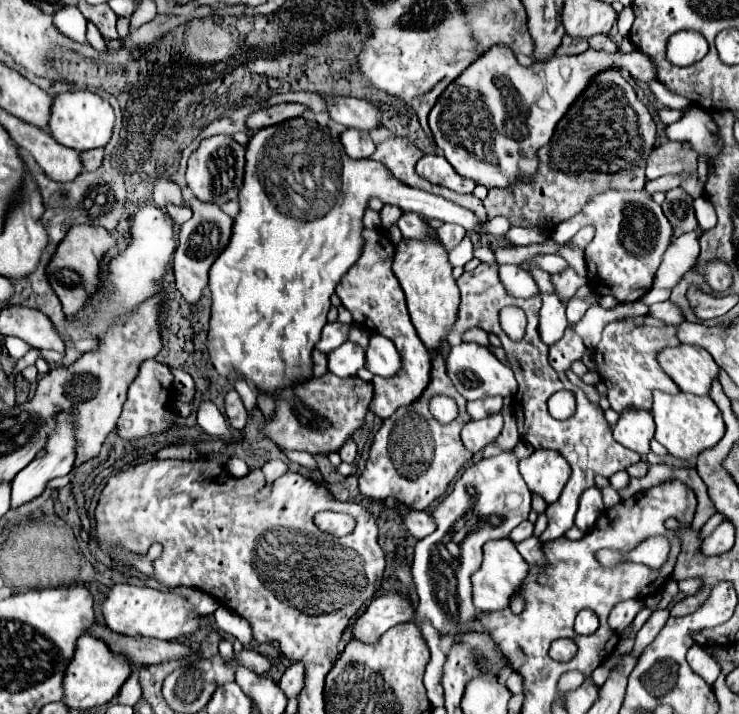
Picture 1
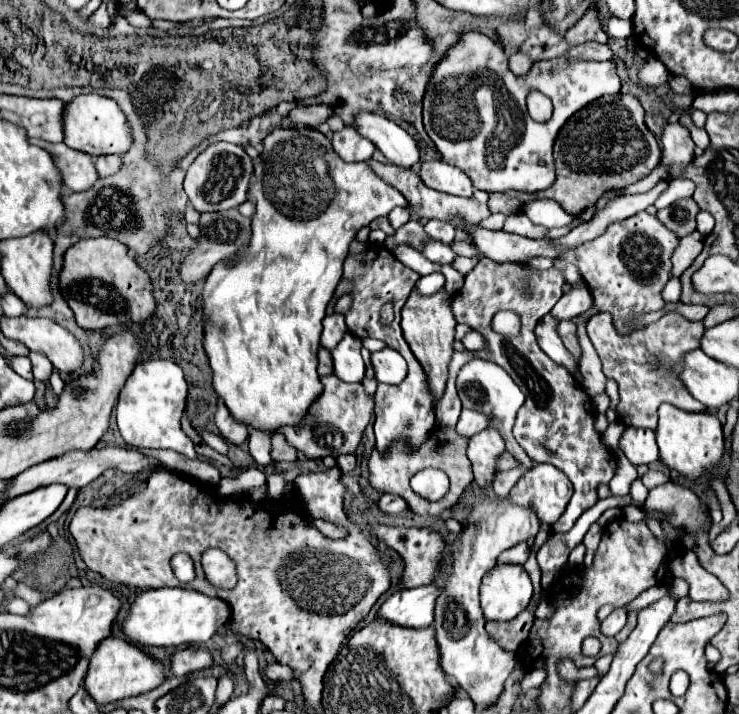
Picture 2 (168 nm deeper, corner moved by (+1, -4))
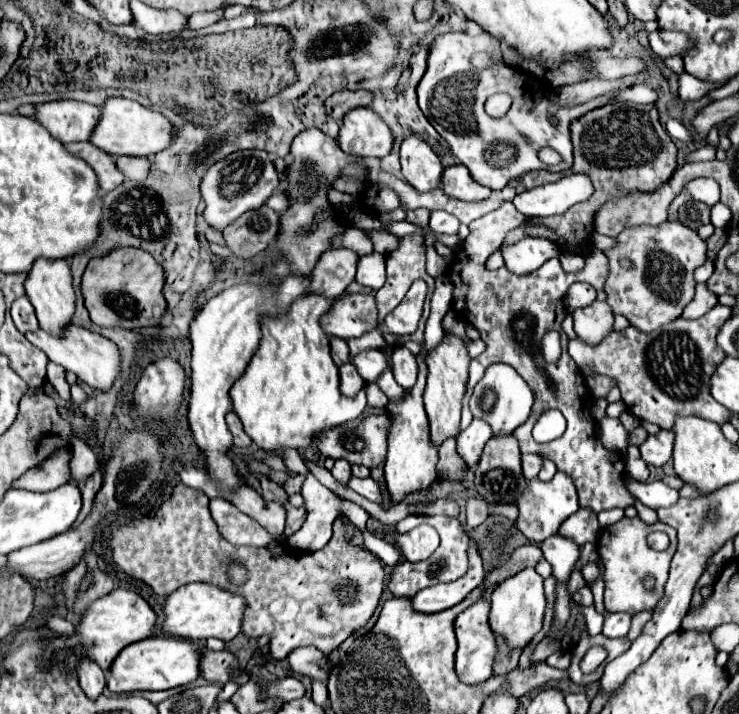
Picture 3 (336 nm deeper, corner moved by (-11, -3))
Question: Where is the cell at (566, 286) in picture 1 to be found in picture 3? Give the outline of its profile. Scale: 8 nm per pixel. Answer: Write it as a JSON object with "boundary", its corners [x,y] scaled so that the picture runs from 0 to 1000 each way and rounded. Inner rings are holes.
{"boundary":[[[809,419],[788,433],[777,433],[774,447],[777,447],[779,469],[798,483],[812,480],[828,464],[828,452],[831,452],[825,427]]]}

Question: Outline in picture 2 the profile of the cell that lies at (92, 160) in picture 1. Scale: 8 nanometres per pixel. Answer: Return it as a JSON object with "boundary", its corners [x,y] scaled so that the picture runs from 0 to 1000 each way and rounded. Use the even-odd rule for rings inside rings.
{"boundary":[[[135,218],[135,221],[130,221],[130,238],[138,249],[157,244],[162,238],[162,232],[165,232],[165,218]]]}

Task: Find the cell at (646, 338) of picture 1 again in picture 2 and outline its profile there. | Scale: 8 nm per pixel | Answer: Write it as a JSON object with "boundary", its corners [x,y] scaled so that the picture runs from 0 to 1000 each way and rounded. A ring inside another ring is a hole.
{"boundary":[[[809,437],[798,445],[796,471],[815,504],[817,527],[834,532],[836,538],[839,566],[834,577],[847,597],[885,602],[890,594],[890,571],[899,563],[928,577],[955,577],[955,569],[947,566],[920,532],[926,496],[947,487],[953,462],[950,451],[934,451],[917,437],[907,437],[890,451],[869,457],[853,471],[839,471],[828,454],[828,443],[820,437]]]}

